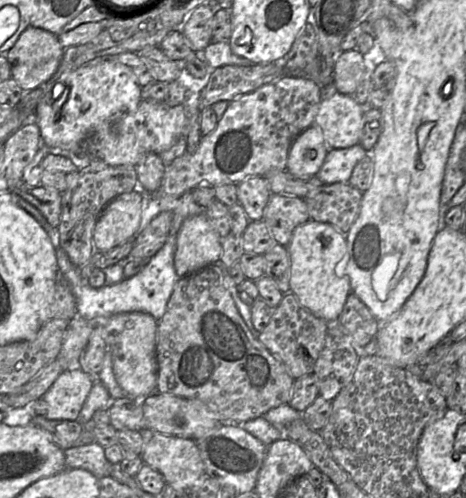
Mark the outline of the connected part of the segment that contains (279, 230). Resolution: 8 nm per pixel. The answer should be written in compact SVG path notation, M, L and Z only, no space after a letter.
M272 194L263 210L262 221L267 225L275 242L286 247L294 229L310 219L303 198Z

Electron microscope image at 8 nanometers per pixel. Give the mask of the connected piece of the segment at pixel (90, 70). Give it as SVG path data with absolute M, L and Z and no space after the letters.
M95 58L69 74L62 74L54 89L56 100L47 92L38 101L35 122L44 146L70 153L80 152L81 143L108 117L114 113L132 112L142 100L141 86L131 69L114 59Z

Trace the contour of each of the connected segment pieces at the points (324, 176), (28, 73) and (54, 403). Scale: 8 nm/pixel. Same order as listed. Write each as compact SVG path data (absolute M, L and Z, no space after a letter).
M360 144L342 149L330 148L315 177L322 184L347 183L355 165L367 154Z
M28 26L6 53L12 78L24 91L50 81L60 66L64 50L57 35Z
M80 368L64 370L42 396L42 399L47 403L44 417L49 420L77 421L95 381L95 378L83 372Z

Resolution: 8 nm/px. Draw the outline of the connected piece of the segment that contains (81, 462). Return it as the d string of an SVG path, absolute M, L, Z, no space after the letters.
M94 442L64 450L66 468L84 469L98 479L110 476L112 465L104 454L104 447Z

